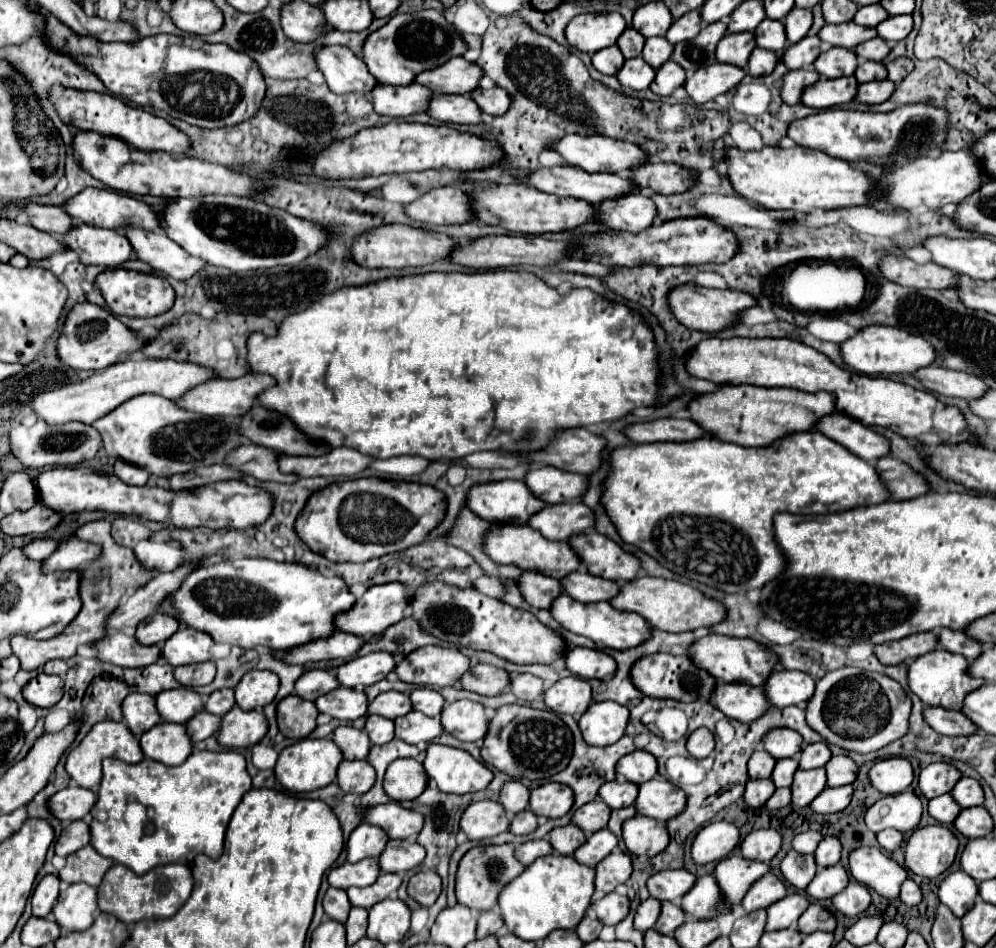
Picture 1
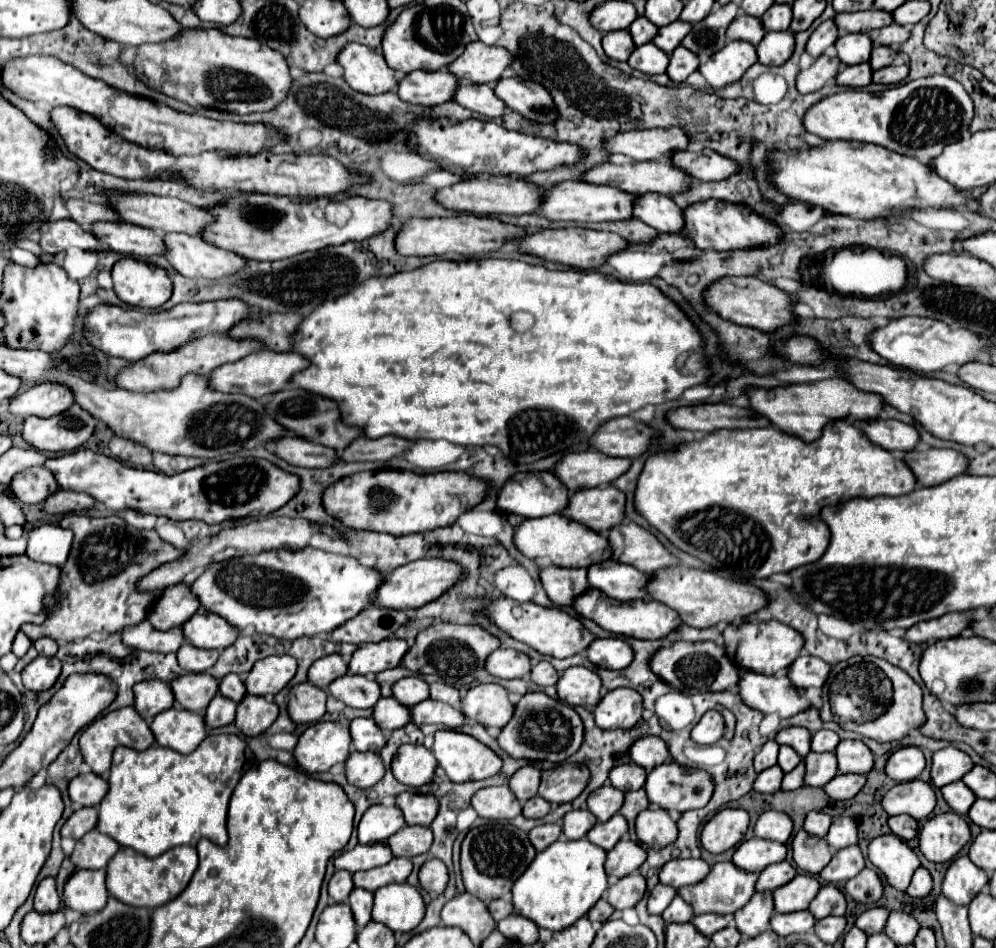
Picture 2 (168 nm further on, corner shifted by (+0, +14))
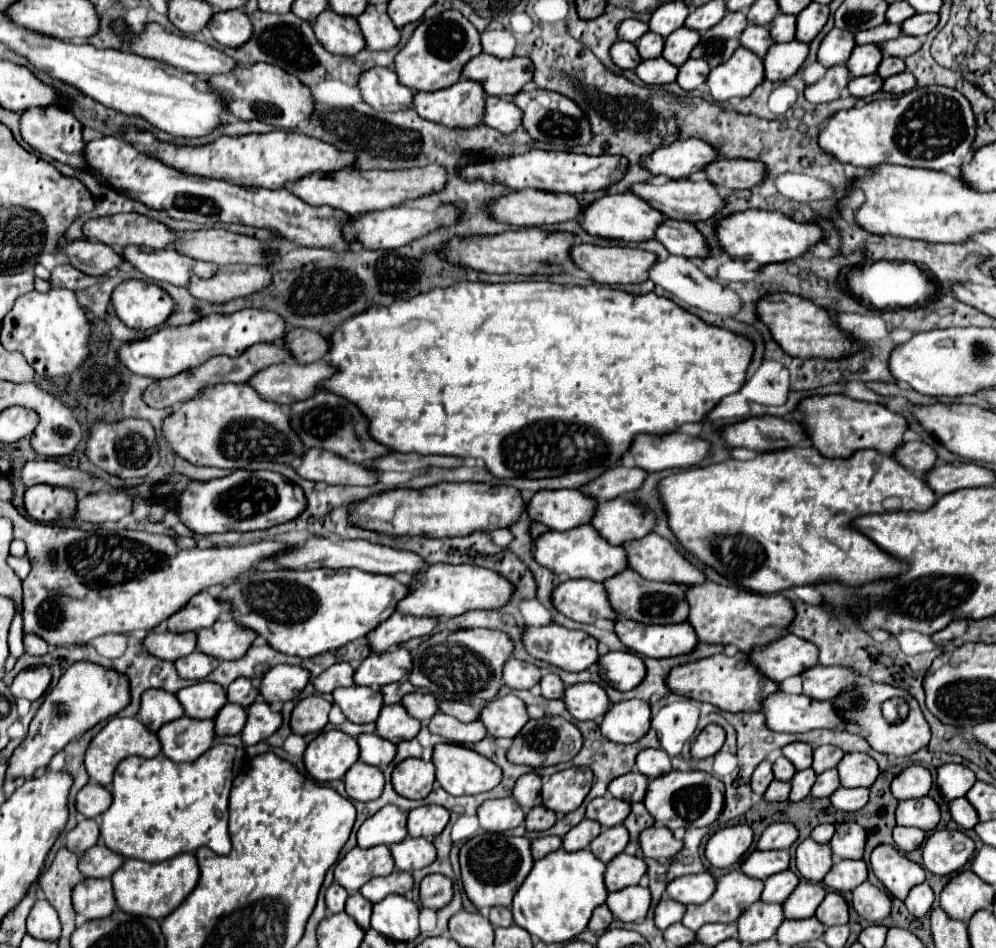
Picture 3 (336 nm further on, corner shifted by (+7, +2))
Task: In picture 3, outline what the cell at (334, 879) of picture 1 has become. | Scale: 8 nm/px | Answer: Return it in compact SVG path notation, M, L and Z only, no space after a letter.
M375 846L367 850L353 848L345 854L343 860L337 862L333 876L335 882L339 882L343 888L359 890L371 878L387 876L389 872L393 872L393 868L395 864L387 846Z

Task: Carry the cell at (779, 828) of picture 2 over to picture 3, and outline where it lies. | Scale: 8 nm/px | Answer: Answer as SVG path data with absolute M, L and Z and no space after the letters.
M771 824L765 828L761 834L757 848L759 850L781 850L781 848L791 848L791 844L797 840L797 828L793 824Z

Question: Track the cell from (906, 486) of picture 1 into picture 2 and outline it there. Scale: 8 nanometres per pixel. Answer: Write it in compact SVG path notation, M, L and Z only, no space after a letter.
M952 448L906 452L906 464L918 478L918 486L938 486L968 470L968 458Z

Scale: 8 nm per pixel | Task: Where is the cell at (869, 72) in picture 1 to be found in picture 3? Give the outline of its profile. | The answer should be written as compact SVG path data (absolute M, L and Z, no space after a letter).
M883 56L881 64L879 64L879 68L877 68L877 74L879 74L881 78L889 78L889 76L893 76L893 74L897 74L897 72L903 72L903 70L905 70L905 62L903 62L901 58Z

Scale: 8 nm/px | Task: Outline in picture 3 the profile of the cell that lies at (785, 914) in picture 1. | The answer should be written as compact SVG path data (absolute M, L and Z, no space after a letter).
M801 880L791 896L783 902L783 912L787 918L811 918L825 894L827 890L823 888L823 884Z

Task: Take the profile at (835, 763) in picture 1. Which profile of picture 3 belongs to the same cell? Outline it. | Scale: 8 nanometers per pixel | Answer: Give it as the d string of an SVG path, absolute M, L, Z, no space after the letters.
M845 754L837 764L841 786L857 788L857 786L871 786L879 776L877 762L867 754Z

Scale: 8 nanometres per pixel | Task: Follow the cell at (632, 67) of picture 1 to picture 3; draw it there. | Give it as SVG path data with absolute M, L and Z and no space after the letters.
M651 58L651 60L641 60L641 64L635 68L635 74L649 86L663 86L669 82L675 82L679 68L669 64L667 60Z

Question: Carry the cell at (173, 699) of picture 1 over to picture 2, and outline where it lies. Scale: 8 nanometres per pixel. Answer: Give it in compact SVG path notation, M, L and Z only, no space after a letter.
M184 674L170 682L176 702L192 712L200 712L218 694L218 680L210 674Z

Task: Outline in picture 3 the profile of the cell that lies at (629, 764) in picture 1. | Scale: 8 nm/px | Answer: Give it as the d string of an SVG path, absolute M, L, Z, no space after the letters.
M643 750L637 760L635 760L637 770L641 770L641 774L645 774L647 778L657 778L663 776L667 772L671 772L671 762L669 756L663 750Z

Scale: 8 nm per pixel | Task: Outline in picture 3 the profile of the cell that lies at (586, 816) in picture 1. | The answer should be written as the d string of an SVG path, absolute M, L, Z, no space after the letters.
M601 796L601 798L595 798L587 804L585 818L597 820L603 828L611 828L611 826L621 824L625 820L625 816L629 814L629 810L631 810L629 802L625 802L625 800Z

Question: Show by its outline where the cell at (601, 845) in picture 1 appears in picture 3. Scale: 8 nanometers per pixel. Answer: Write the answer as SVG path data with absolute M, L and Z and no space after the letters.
M613 826L603 830L591 844L589 850L601 860L601 862L609 862L613 856L617 856L619 852L623 852L623 848L629 842L629 832L625 826Z

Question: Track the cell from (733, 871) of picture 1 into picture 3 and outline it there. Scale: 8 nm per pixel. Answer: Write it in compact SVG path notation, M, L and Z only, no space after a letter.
M755 850L745 858L745 862L741 864L741 870L751 878L765 880L771 874L787 870L787 866L789 866L787 850L767 850L767 852Z

